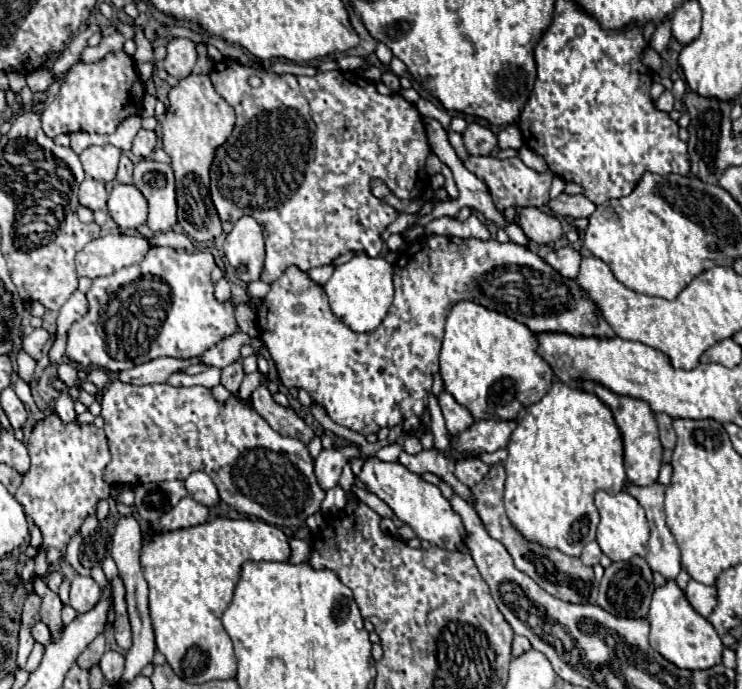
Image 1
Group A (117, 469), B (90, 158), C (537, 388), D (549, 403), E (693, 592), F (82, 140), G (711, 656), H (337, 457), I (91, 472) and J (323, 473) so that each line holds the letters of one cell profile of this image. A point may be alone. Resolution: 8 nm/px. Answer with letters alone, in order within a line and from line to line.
A
B
C
D
E
F
G
H J
I

